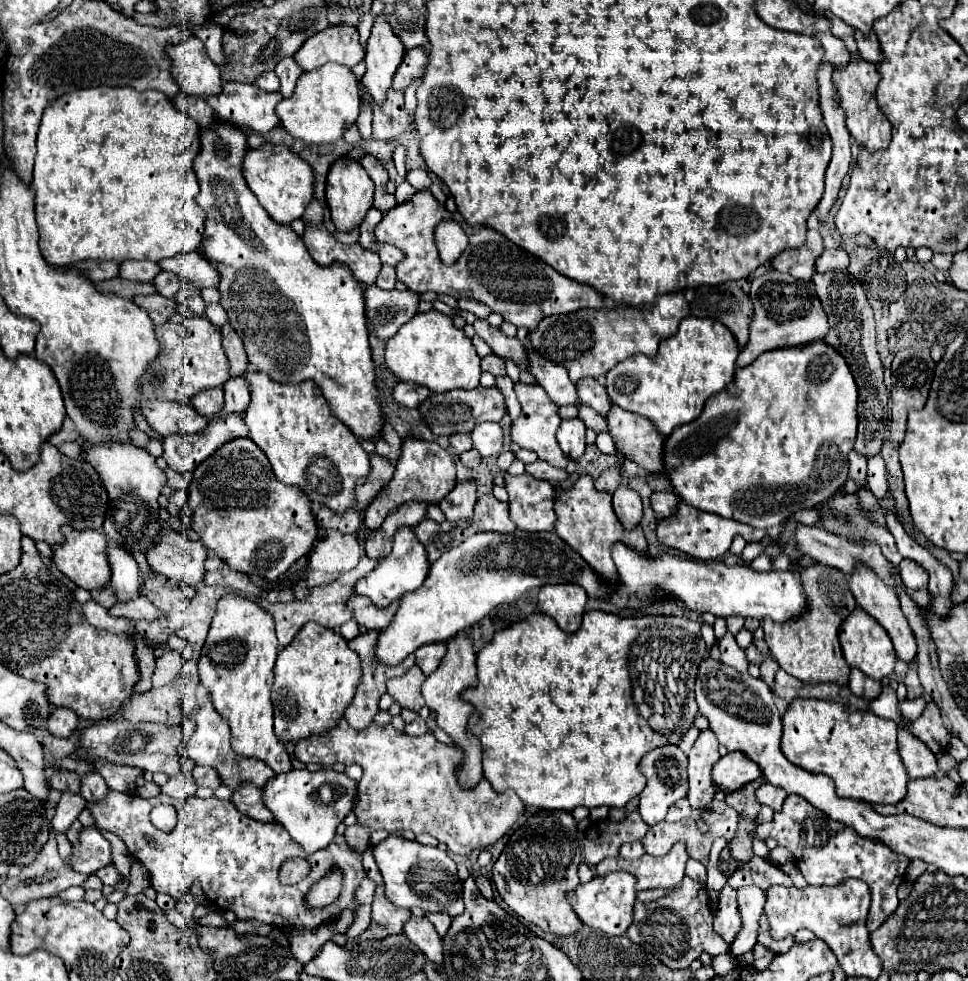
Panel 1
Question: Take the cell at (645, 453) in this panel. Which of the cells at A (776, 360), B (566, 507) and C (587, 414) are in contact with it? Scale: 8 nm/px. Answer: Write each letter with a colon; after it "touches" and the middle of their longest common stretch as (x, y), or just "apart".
A: touches (662, 454)
B: apart
C: touches (605, 422)

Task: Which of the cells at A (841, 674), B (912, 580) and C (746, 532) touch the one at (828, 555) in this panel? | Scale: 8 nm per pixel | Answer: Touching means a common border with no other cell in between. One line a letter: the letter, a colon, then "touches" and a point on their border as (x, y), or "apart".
A: touches (833, 568)
B: touches (899, 575)
C: apart

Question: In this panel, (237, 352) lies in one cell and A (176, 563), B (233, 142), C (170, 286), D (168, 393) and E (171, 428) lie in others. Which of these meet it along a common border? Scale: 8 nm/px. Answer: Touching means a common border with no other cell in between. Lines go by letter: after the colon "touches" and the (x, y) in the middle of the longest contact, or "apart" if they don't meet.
A: apart
B: touches (240, 340)
C: apart
D: touches (224, 352)
E: apart

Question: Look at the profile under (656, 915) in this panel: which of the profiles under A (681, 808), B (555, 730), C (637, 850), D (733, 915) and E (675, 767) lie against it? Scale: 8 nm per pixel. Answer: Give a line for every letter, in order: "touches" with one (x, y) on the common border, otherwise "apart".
A: apart
B: apart
C: apart
D: touches (717, 932)
E: apart

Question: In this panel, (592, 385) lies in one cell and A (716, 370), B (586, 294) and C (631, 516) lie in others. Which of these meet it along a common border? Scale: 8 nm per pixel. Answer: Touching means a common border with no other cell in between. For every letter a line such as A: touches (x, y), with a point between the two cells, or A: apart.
A: touches (608, 394)
B: apart
C: apart

